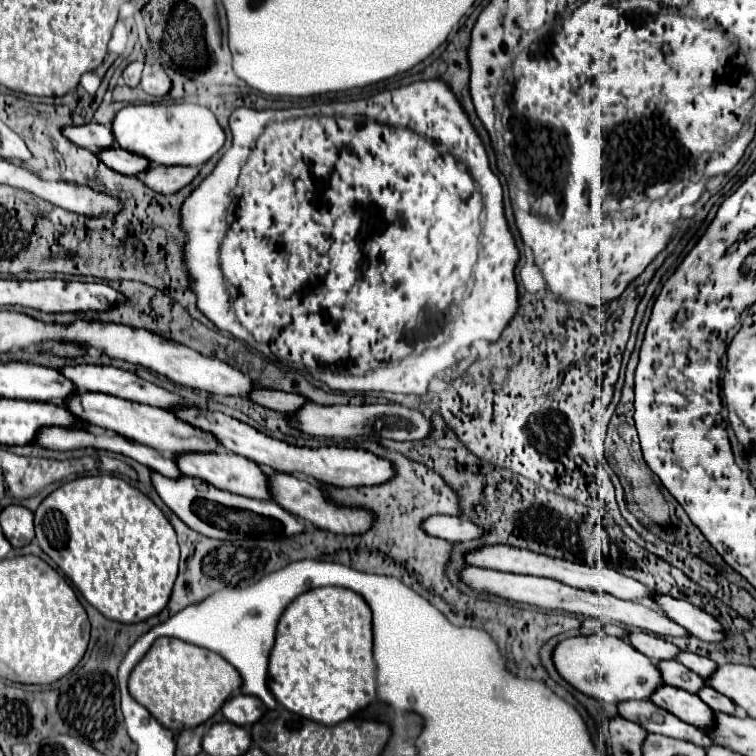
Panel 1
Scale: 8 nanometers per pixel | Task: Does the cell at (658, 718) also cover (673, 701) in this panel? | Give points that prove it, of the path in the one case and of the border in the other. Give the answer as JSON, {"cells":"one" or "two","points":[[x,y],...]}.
{"cells":"two","points":[[650,699],[653,704],[668,710],[677,718],[700,728],[702,731],[706,731]]}

